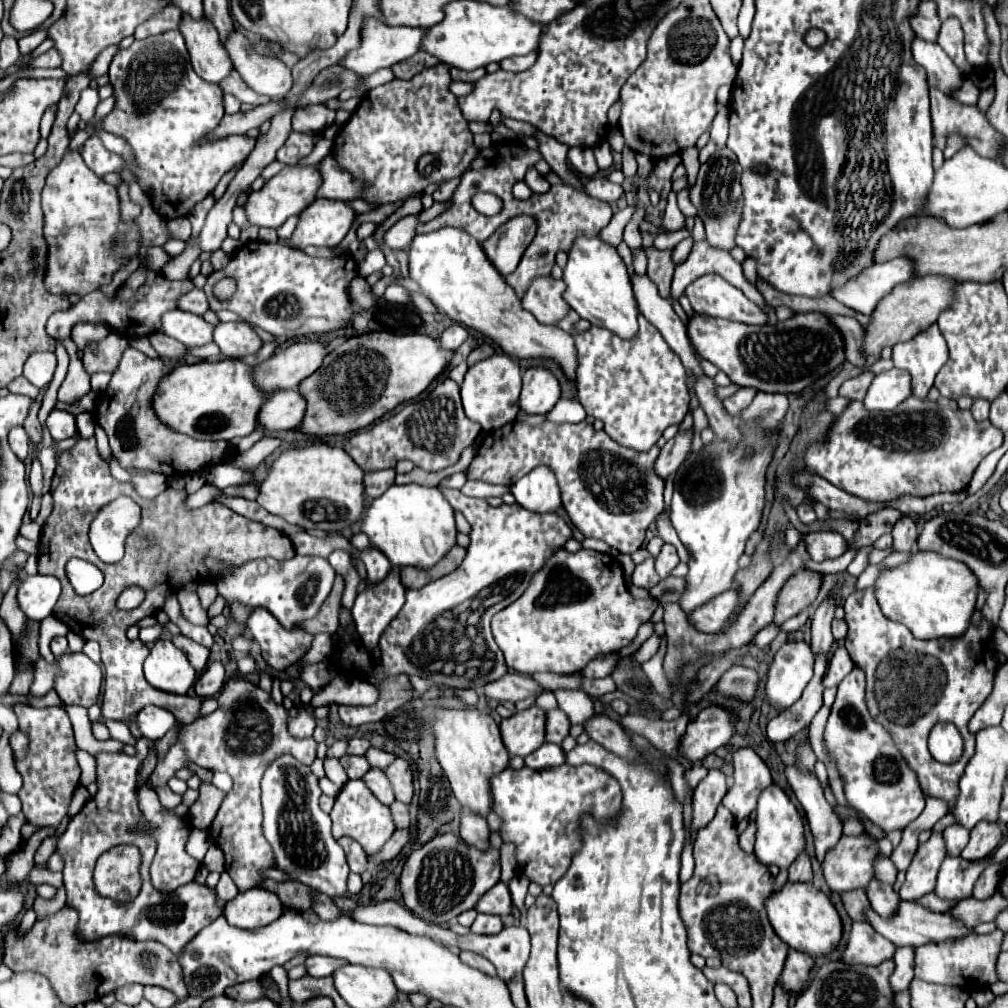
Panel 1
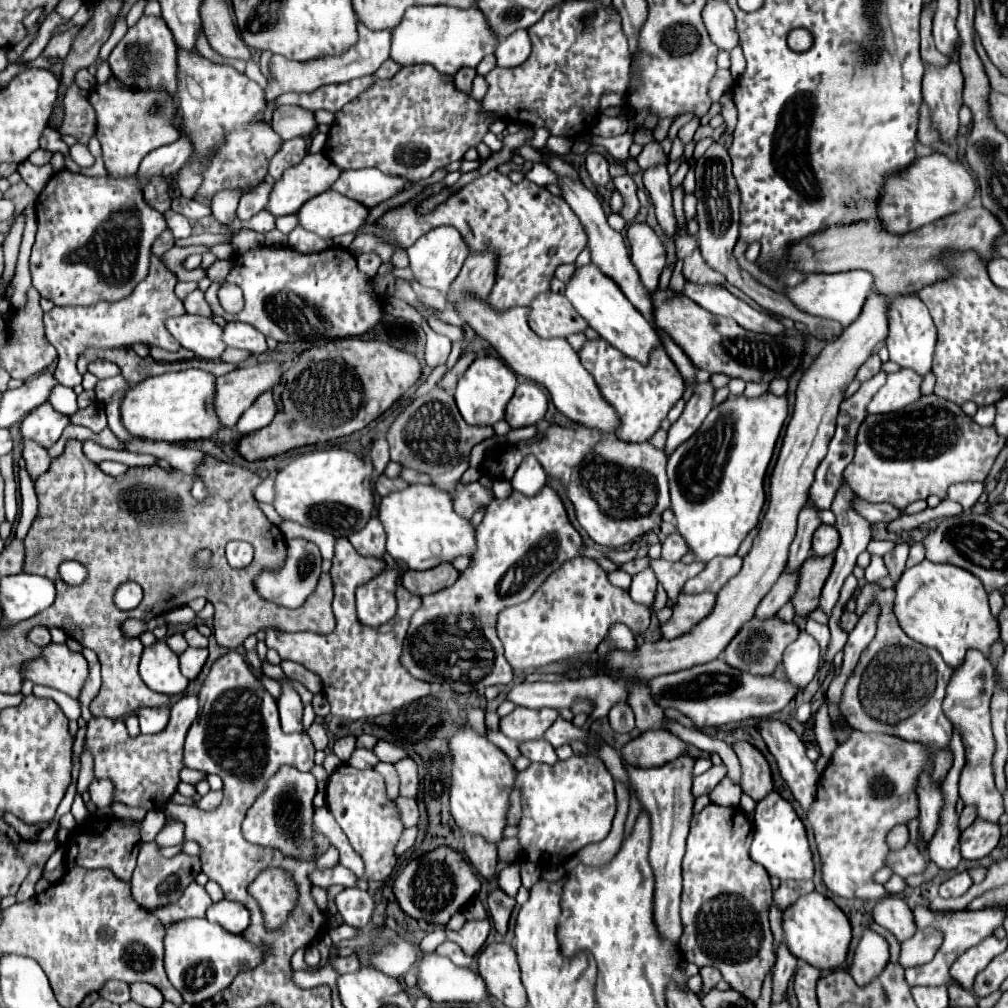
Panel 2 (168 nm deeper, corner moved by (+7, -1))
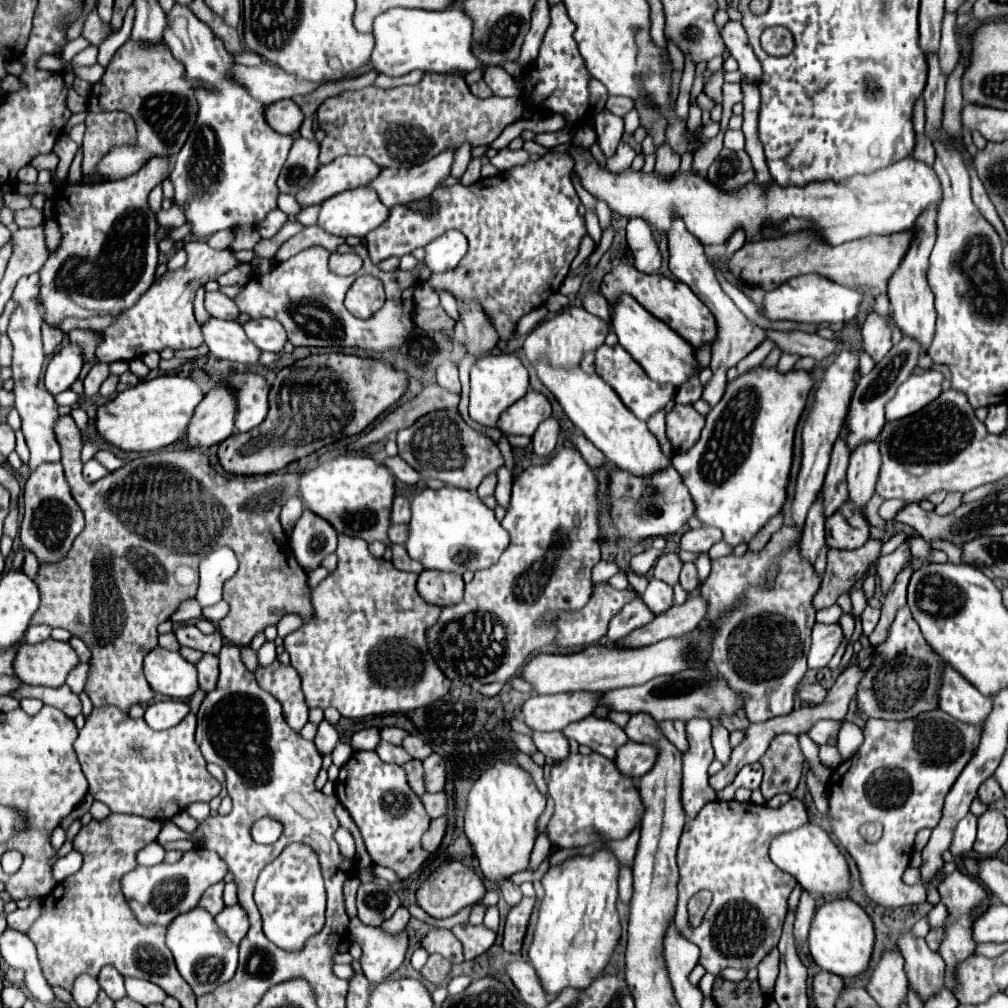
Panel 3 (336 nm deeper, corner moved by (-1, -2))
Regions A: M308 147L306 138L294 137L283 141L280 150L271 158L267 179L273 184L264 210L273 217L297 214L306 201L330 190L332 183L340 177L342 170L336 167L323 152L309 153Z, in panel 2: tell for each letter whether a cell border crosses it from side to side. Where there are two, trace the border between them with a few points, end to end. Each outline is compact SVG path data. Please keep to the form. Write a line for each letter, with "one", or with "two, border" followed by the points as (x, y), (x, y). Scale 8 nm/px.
A: two, border (307, 151), (298, 163), (289, 166), (273, 182)

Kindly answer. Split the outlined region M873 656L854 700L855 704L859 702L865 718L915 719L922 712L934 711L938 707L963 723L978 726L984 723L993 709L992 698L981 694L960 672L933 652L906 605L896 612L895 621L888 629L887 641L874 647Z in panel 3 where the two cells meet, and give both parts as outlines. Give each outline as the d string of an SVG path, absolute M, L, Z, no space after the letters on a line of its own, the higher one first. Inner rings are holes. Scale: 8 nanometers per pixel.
M905 605L896 612L895 621L892 621L888 629L887 641L874 647L874 659L864 672L856 692L855 704L859 702L859 708L865 712L865 718L885 720L915 719L922 715L922 712L934 711L938 707L938 691L942 683L944 661L931 646L927 644L919 625L915 622L910 608Z
M944 663L942 683L938 691L938 708L963 723L984 723L993 709L993 699L979 690L950 664Z

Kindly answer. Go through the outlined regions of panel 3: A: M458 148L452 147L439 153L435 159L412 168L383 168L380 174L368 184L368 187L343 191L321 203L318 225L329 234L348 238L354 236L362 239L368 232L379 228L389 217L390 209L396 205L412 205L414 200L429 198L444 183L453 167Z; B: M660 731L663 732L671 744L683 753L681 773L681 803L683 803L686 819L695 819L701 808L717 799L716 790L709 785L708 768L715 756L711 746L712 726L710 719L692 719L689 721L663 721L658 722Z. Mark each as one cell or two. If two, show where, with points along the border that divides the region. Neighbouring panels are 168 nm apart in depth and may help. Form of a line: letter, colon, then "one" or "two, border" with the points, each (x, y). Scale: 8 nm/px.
A: two, border (367, 187), (378, 197), (389, 209)
B: two, border (686, 721), (685, 735), (689, 747), (683, 753)

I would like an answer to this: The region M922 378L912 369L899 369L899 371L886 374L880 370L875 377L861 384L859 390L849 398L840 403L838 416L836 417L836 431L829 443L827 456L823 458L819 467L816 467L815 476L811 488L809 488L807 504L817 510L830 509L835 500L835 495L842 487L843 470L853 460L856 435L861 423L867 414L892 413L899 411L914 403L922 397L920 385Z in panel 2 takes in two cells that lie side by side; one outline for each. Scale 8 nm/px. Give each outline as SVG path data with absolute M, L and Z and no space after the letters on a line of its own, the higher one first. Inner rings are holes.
M899 369L887 374L886 383L873 395L867 404L868 414L892 413L914 403L922 397L920 385L922 378L912 369Z
M880 370L873 379L867 380L866 383L861 384L859 390L857 390L852 397L845 398L843 402L840 403L840 409L836 417L836 431L832 435L829 443L827 456L823 458L819 467L816 467L814 480L811 484L811 488L809 488L806 506L817 510L831 508L836 493L839 492L840 487L842 487L843 470L849 465L850 461L853 460L857 431L861 423L865 420L865 416L868 414L866 410L867 404L880 387L886 383L886 377L887 374L883 370Z

